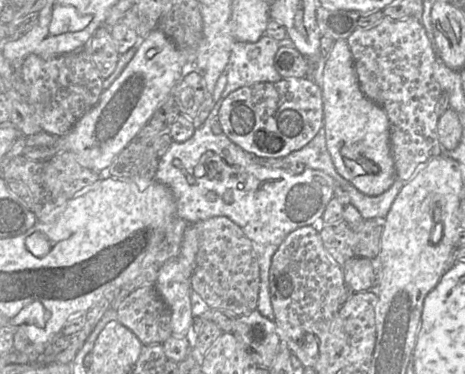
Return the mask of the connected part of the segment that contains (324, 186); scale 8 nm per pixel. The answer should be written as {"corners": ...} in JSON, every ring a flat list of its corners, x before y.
{"corners":[[223,100,214,103,205,121,184,142,172,141,159,157,155,181,171,191,176,216,188,224,225,216,236,223,250,239,258,256,260,290,257,309,274,320,269,292,269,270,274,253,288,234,303,226,320,225,328,202,334,197,335,180,321,170,306,167,297,175,283,168,270,168,246,153,227,136,214,134,212,124]]}

